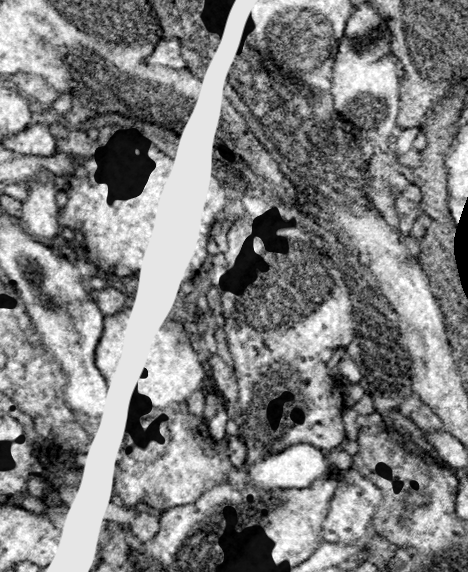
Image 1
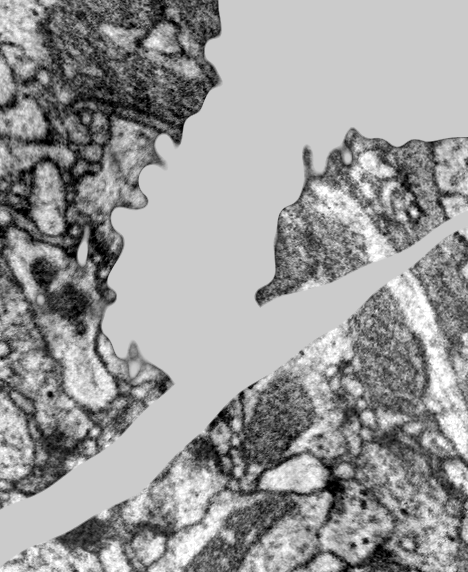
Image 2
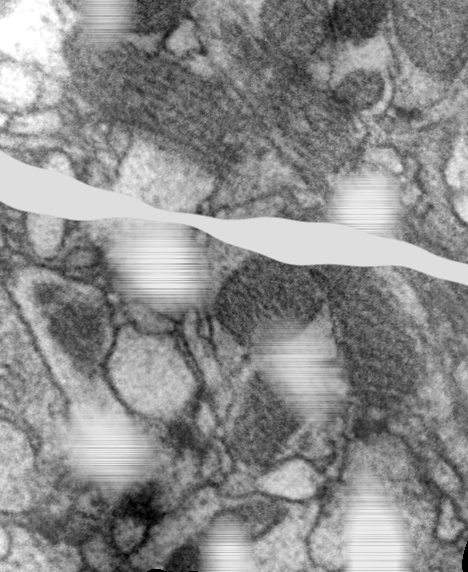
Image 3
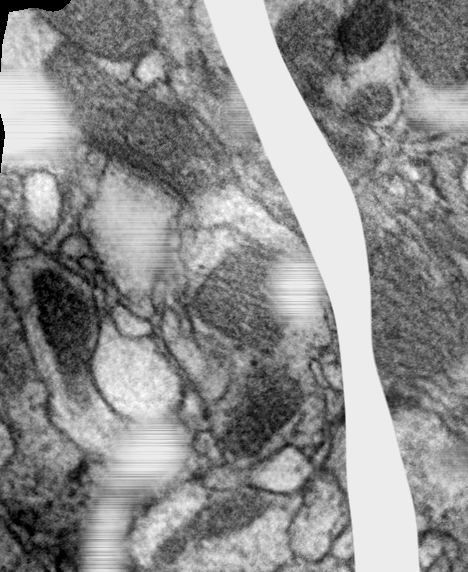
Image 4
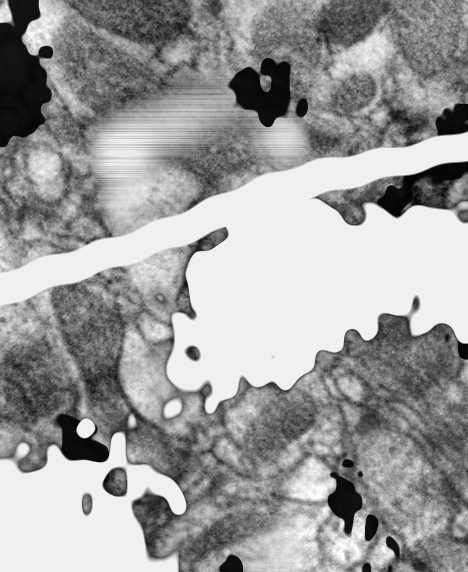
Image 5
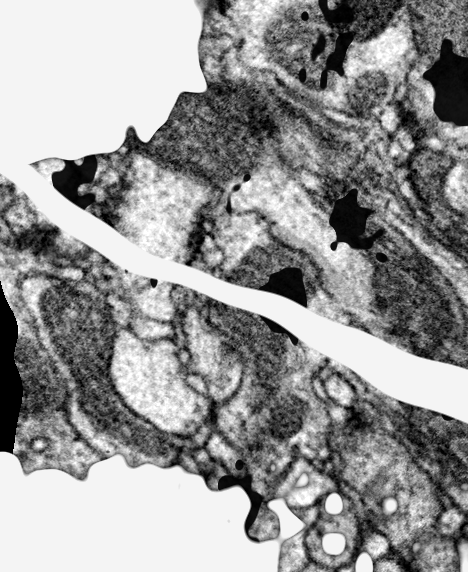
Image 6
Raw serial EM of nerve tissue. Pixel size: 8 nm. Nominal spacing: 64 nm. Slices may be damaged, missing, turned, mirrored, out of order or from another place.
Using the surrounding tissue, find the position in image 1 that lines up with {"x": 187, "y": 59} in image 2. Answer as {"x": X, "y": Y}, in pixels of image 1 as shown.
{"x": 190, "y": 73}

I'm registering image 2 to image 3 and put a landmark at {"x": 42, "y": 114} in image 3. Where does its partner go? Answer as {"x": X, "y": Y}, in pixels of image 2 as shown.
{"x": 22, "y": 107}

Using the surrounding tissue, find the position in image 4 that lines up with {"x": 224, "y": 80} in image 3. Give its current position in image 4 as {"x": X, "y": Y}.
{"x": 187, "y": 108}

